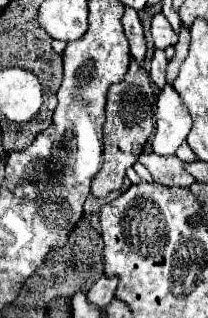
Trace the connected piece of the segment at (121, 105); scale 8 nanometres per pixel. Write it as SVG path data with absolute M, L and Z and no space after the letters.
M131 59L129 71L125 79L119 85L111 85L107 93L107 107L105 107L105 137L103 137L103 167L95 175L91 193L95 197L105 197L115 189L121 189L123 177L127 167L131 167L137 157L143 151L143 145L147 143L149 135L153 133L153 105L155 105L155 87L149 77L149 73L135 61Z

